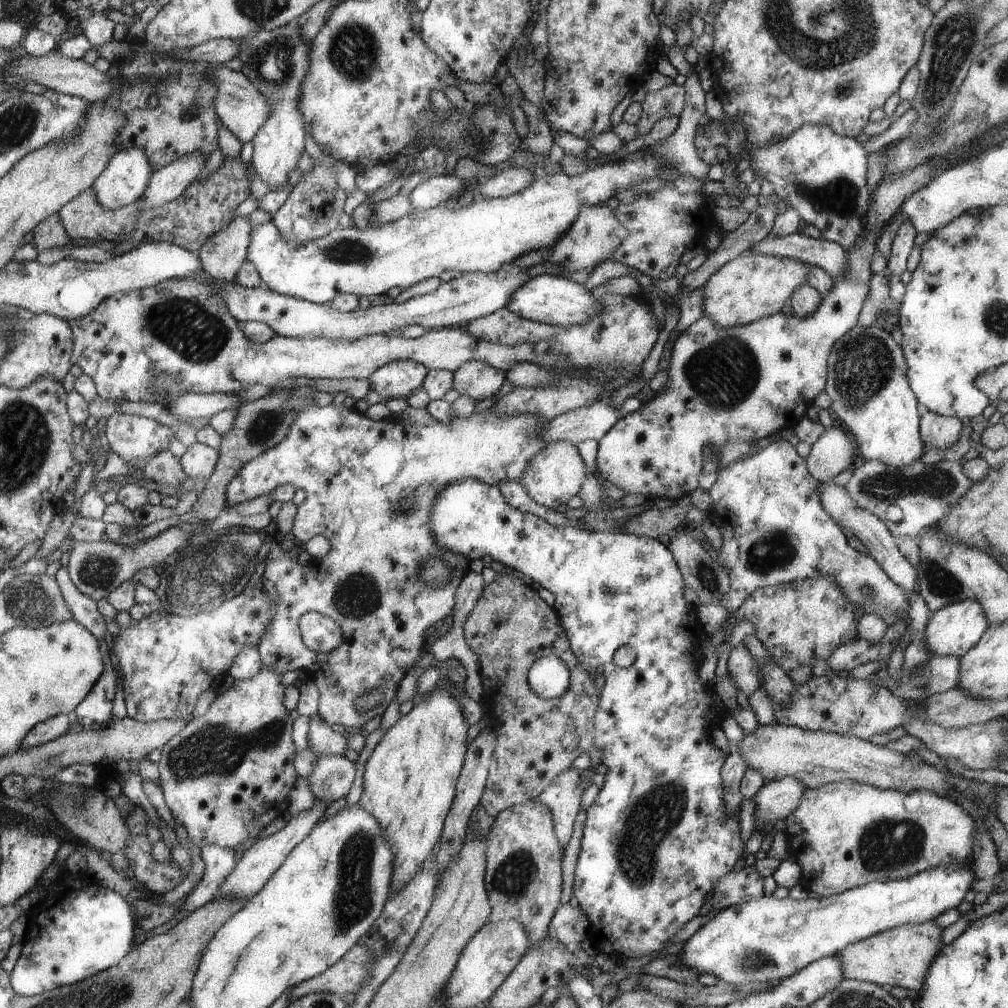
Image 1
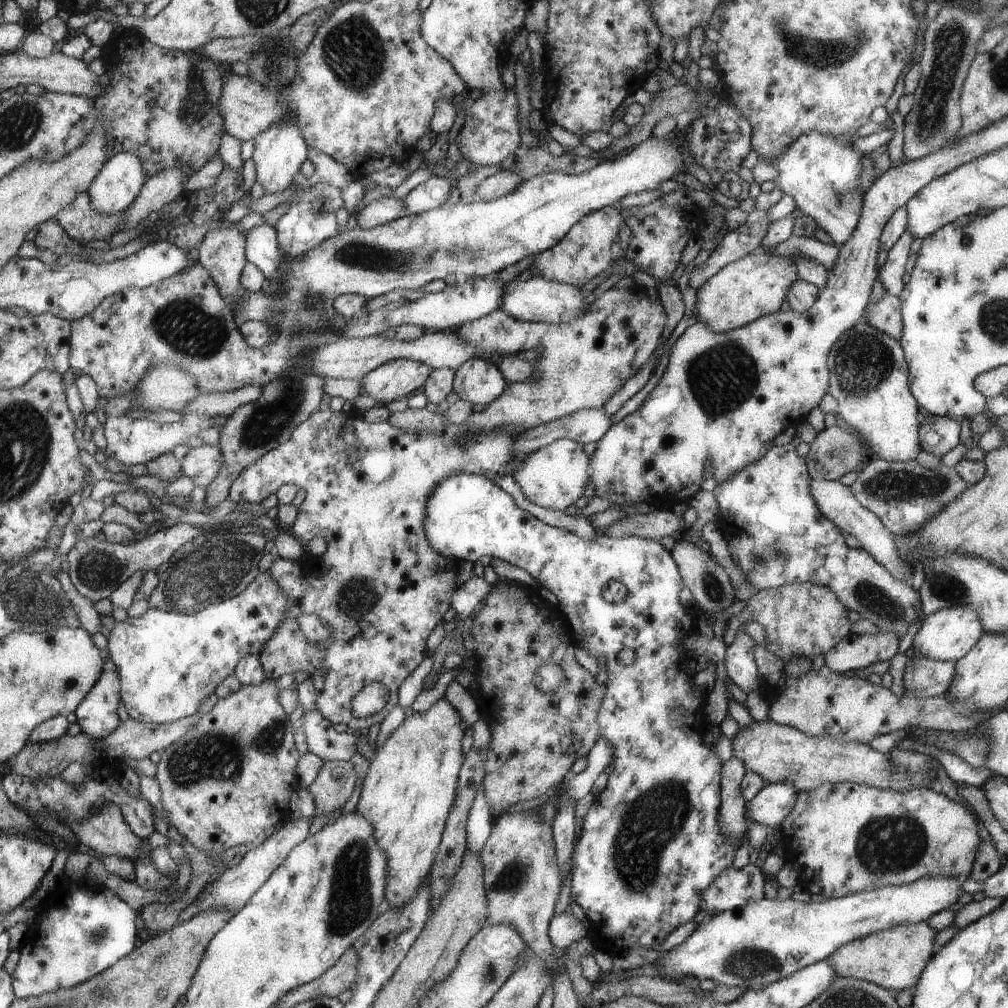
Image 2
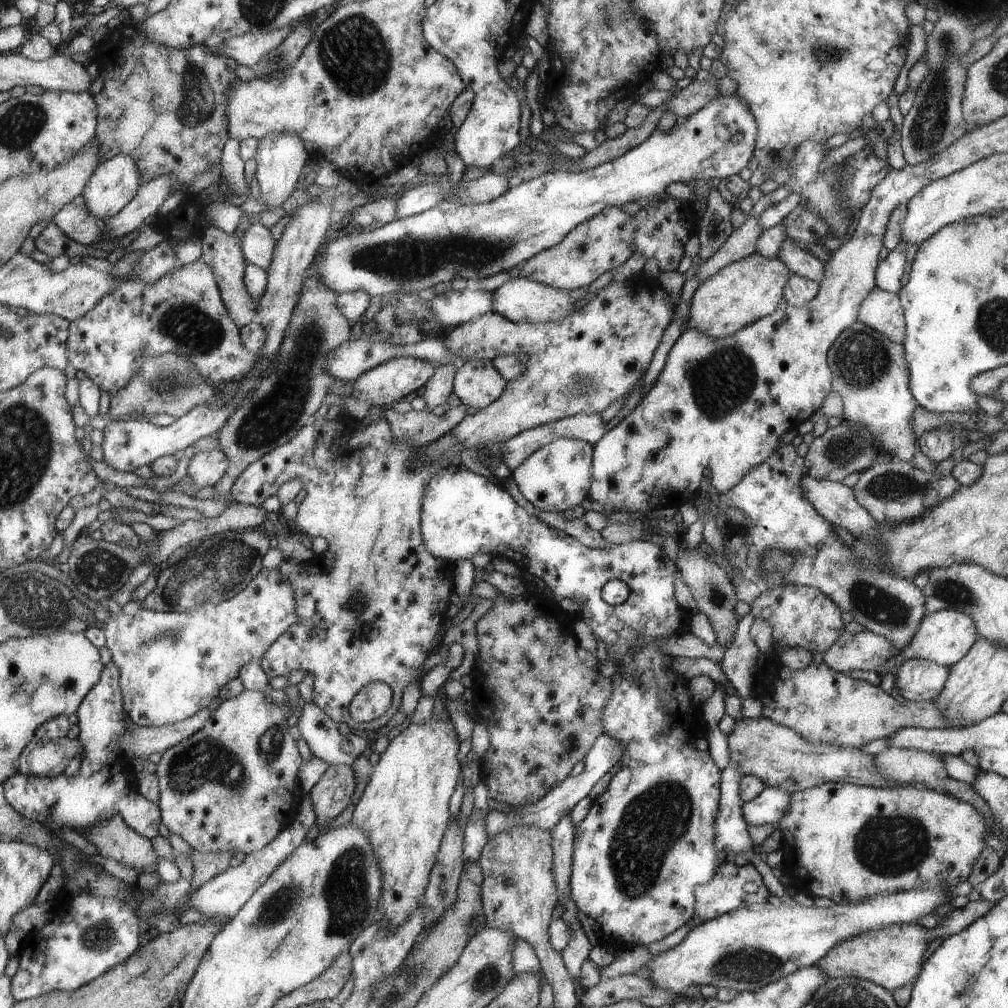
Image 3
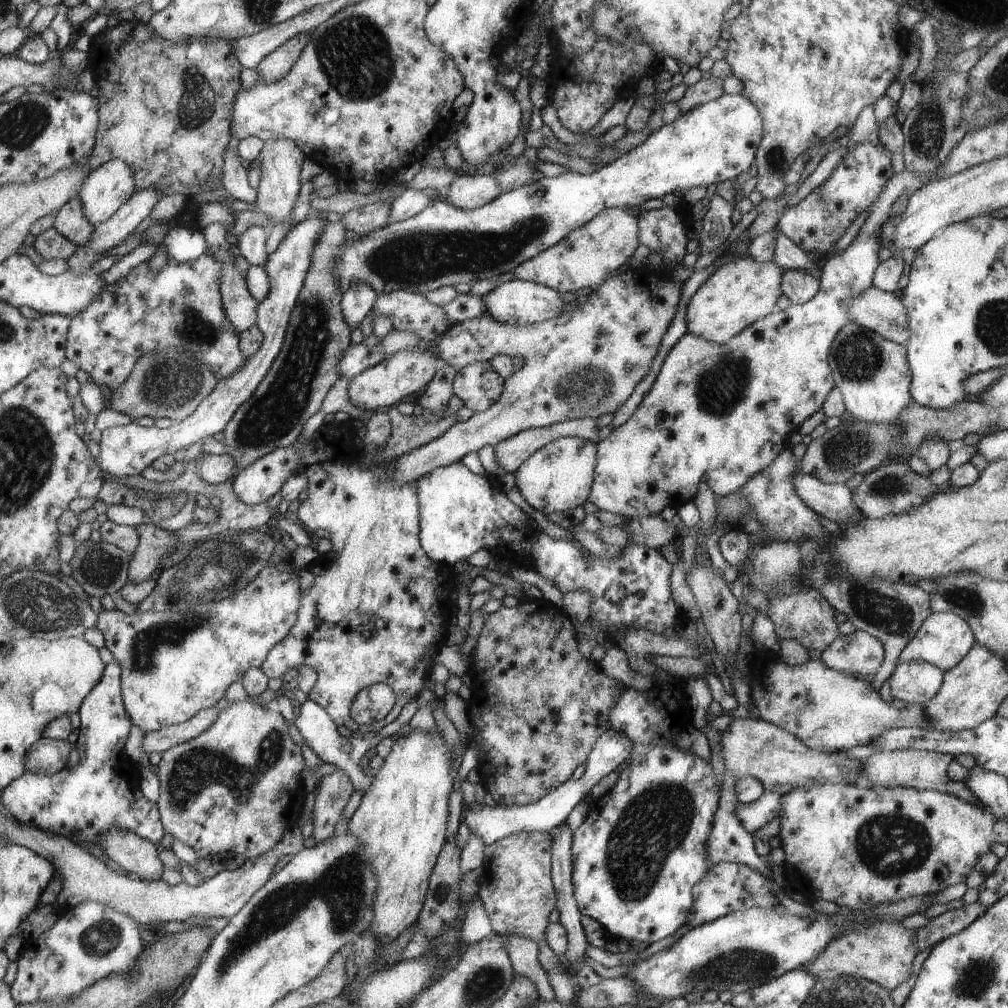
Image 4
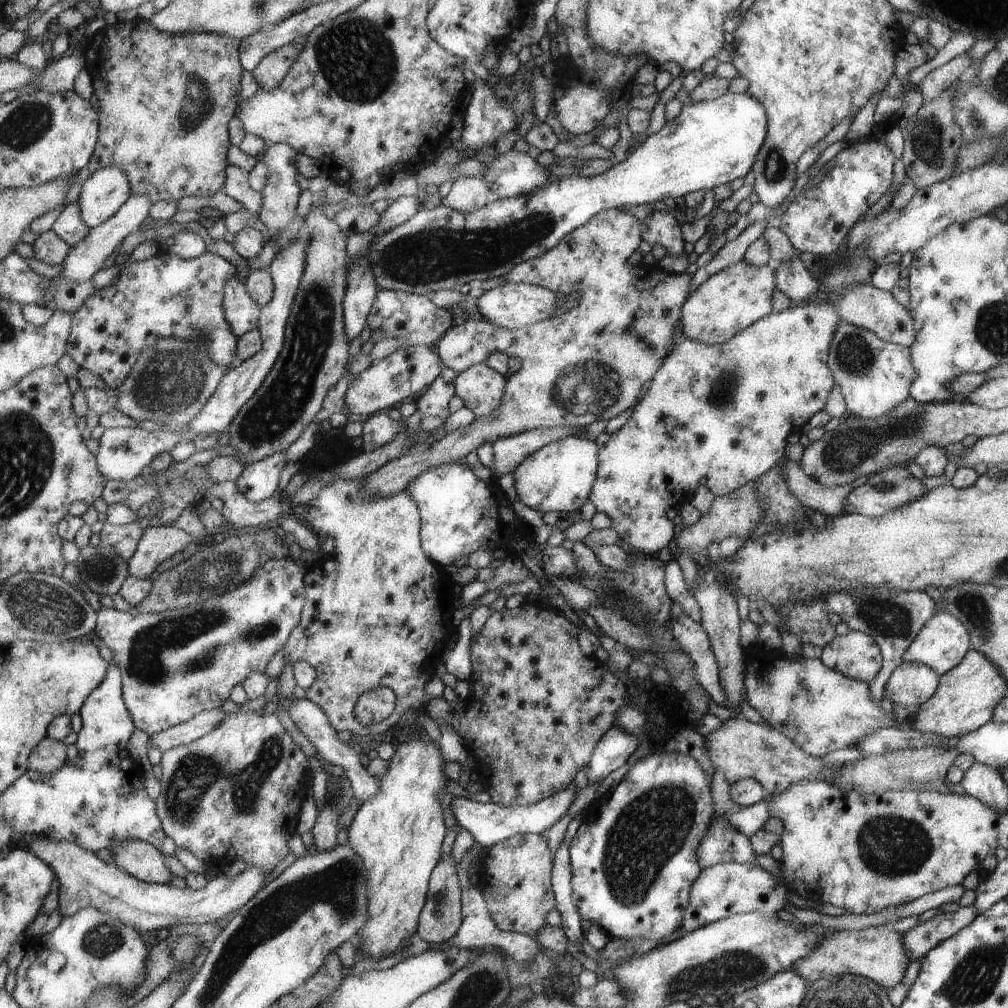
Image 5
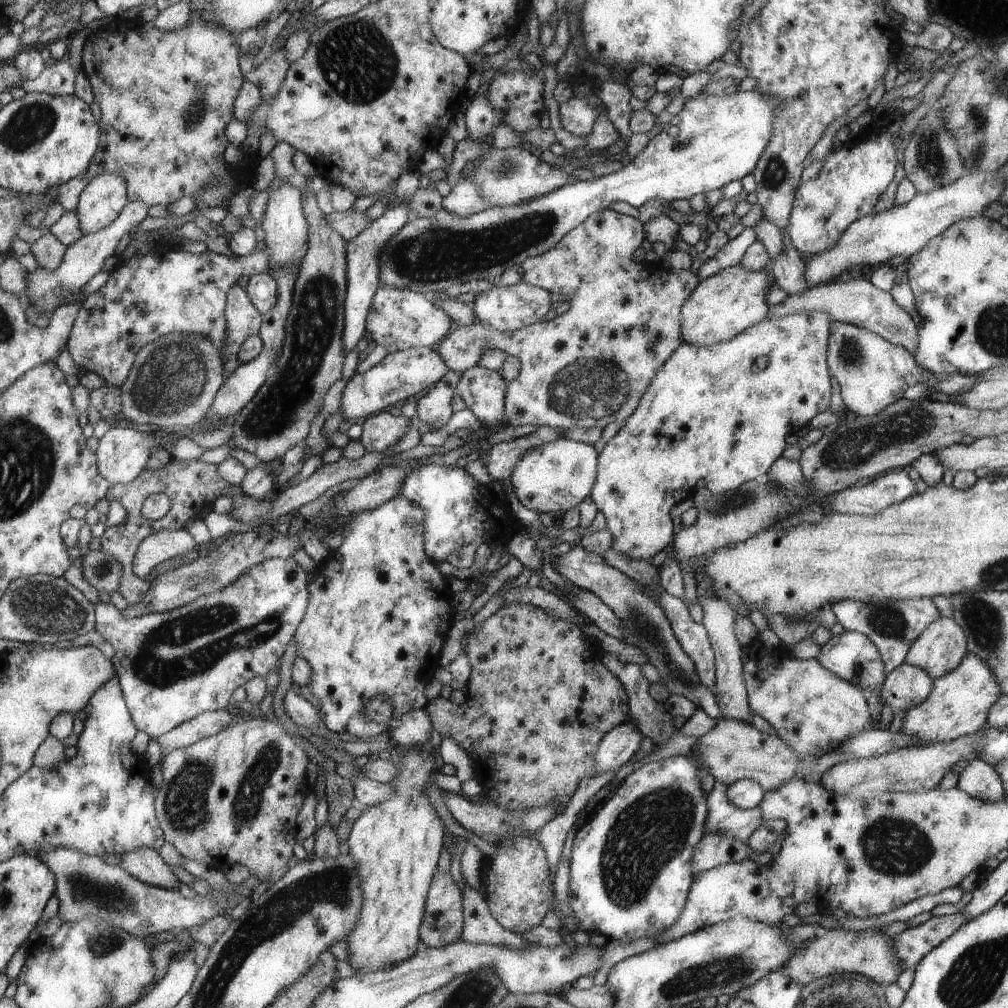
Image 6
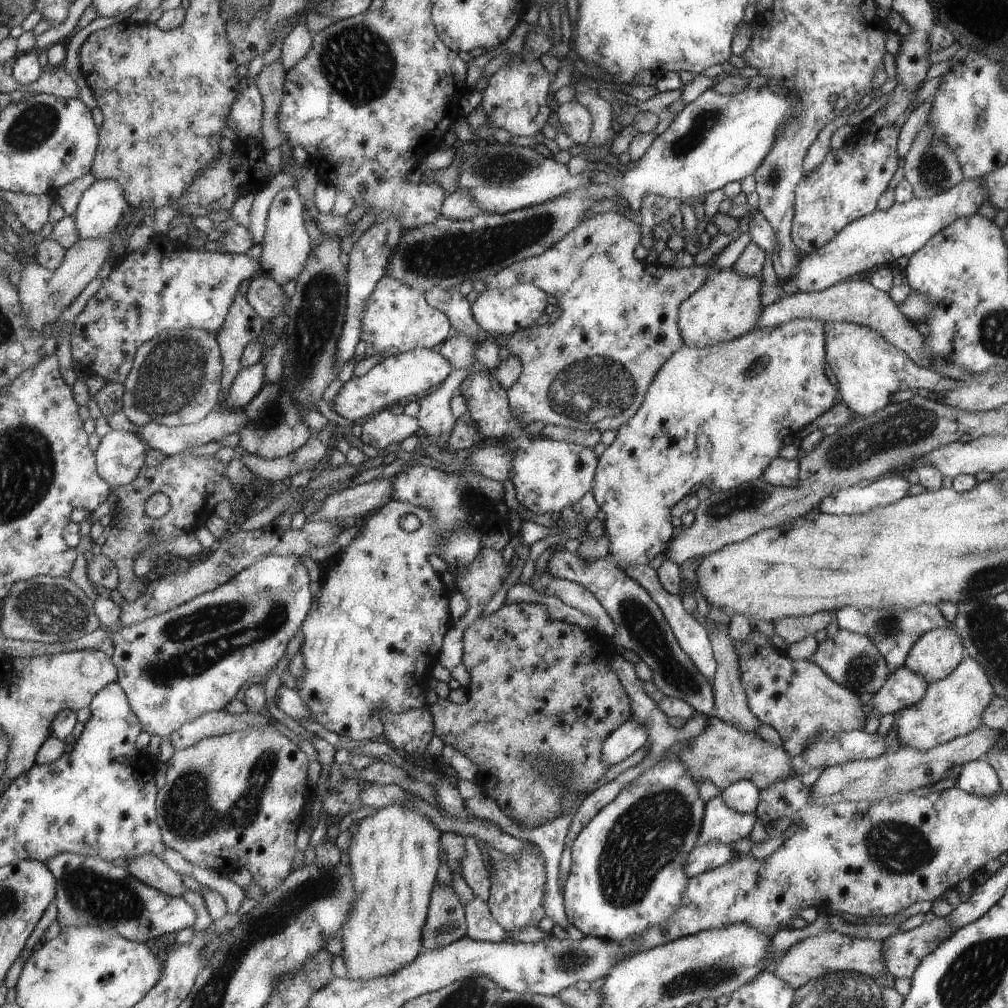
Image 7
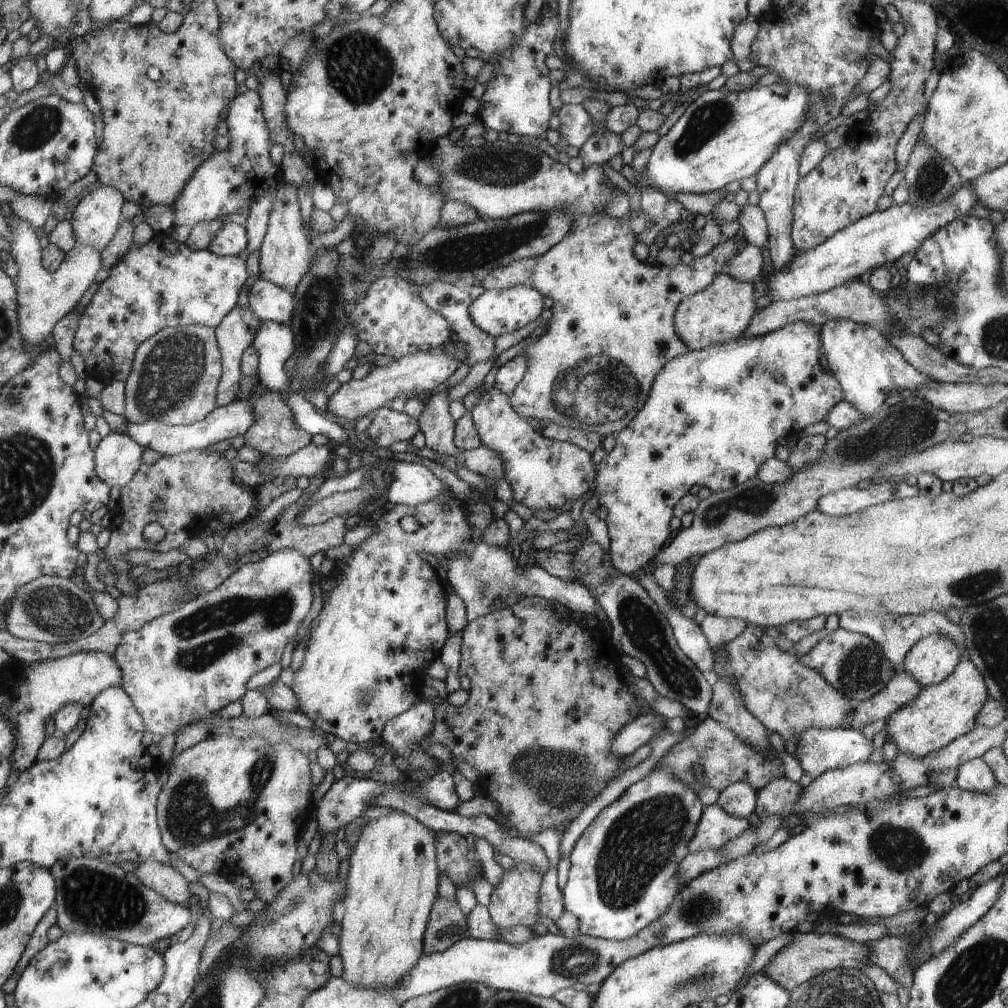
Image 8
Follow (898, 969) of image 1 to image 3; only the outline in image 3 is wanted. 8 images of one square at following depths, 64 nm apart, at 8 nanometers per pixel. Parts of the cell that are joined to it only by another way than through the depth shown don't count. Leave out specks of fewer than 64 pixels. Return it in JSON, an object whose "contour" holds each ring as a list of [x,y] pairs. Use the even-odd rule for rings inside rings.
{"contour":[[[891,924],[887,927],[872,929],[856,936],[851,936],[843,943],[835,944],[825,957],[822,957],[815,964],[819,969],[825,971],[825,975],[830,979],[838,977],[856,977],[864,979],[874,984],[887,988],[890,992],[897,988],[904,987],[908,983],[914,982],[921,972],[922,955],[930,944],[928,930],[918,924]]]}

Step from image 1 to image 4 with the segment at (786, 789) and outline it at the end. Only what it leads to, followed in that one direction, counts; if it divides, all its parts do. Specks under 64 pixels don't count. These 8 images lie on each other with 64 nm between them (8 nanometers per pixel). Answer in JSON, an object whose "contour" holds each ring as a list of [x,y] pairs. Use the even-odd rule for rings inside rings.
{"contour":[[[765,791],[754,802],[748,804],[739,802],[735,808],[735,816],[752,835],[767,822],[780,816],[783,803],[782,797],[778,793]]]}

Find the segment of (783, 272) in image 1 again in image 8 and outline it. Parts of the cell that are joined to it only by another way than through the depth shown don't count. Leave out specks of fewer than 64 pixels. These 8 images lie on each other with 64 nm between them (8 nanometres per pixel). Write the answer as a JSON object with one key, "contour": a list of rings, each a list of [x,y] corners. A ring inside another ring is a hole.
{"contour":[[[720,274],[710,286],[685,298],[676,310],[676,331],[687,344],[690,351],[699,351],[706,347],[739,339],[757,314],[757,288],[753,283],[738,282],[733,277]]]}

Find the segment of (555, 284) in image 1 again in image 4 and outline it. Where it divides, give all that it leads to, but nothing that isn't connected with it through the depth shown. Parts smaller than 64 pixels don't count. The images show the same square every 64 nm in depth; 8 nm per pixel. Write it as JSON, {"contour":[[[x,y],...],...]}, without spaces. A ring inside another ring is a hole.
{"contour":[[[513,279],[501,284],[482,296],[482,298],[486,313],[493,316],[498,322],[514,326],[541,323],[557,317],[562,314],[562,307],[566,305],[560,290],[550,289],[532,281],[521,281],[520,279]]]}

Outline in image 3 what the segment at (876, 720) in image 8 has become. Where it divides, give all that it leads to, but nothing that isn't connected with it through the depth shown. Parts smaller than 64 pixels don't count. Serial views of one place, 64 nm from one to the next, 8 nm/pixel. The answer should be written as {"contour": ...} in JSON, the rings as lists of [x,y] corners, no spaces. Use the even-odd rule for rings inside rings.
{"contour":[[[910,659],[896,670],[895,686],[909,701],[933,701],[944,688],[950,669],[927,661]]]}

